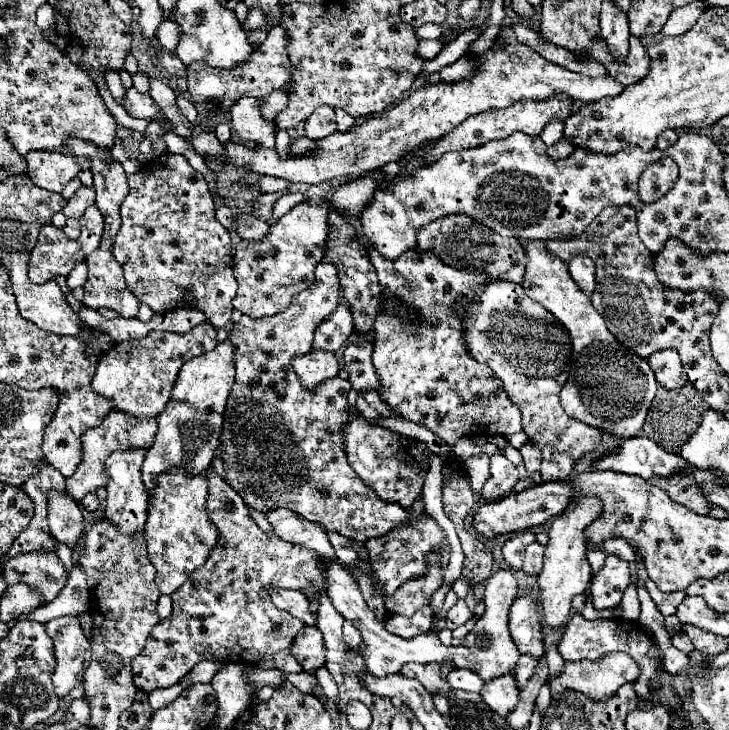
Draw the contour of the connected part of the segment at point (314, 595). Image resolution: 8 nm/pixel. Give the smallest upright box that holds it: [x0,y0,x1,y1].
[133,473,327,693]

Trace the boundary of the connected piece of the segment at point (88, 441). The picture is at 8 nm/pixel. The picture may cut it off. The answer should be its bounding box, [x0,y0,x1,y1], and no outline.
[67,411,157,501]

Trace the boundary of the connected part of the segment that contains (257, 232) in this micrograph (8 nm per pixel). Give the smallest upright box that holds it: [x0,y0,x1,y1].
[235,215,269,241]

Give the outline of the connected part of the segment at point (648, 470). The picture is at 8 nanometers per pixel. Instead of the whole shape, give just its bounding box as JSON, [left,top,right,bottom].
[593,437,689,479]

